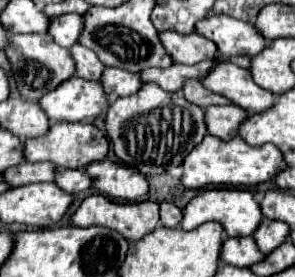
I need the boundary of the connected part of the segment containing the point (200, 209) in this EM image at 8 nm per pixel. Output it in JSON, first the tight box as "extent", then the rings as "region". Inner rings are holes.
{"extent":[181,188,263,238],"region":[[[213,188],[213,190],[205,190],[203,194],[195,196],[187,208],[183,210],[183,220],[181,220],[181,228],[183,230],[195,230],[197,226],[205,224],[205,222],[219,222],[223,224],[227,236],[231,238],[239,238],[239,236],[251,236],[257,226],[263,220],[263,212],[259,202],[255,200],[253,192],[249,190],[235,190],[235,188]]]}

